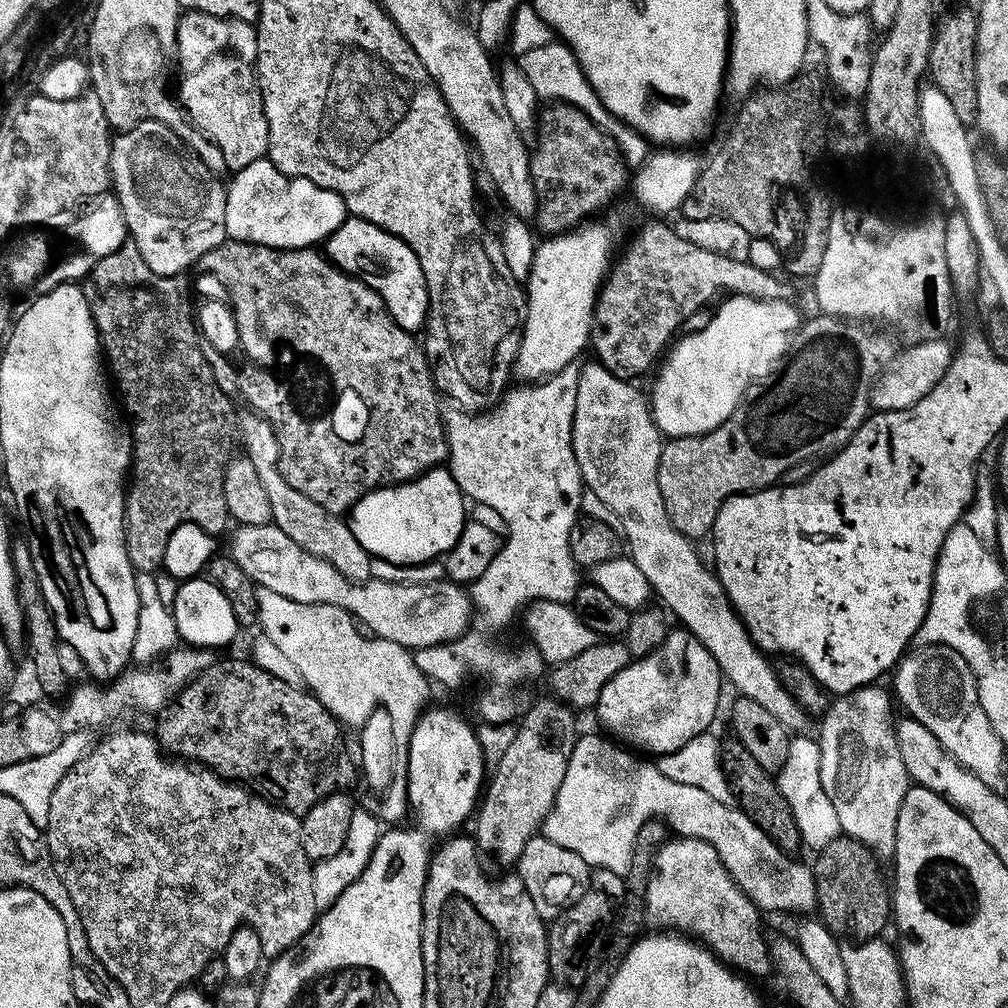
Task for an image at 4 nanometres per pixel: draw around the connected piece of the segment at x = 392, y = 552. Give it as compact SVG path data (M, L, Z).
M437 466L417 476L415 480L405 480L402 484L365 492L364 497L352 508L350 527L354 538L358 538L369 556L377 561L385 560L388 564L424 564L435 556L443 557L458 542L459 534L466 523L464 499L465 493L456 484L451 471L447 467Z

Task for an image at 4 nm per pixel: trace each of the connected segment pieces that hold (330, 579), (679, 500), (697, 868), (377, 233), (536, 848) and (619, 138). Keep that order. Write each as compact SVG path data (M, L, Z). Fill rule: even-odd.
M274 523L262 526L239 525L235 530L231 533L233 536L228 546L228 556L257 587L272 590L274 594L306 605L338 606L350 613L377 639L397 642L409 650L429 648L459 639L471 625L470 618L474 614L471 595L459 583L453 583L447 578L418 584L402 584L377 578L350 581L336 567L298 546Z
M737 411L719 426L701 436L678 436L669 439L660 451L658 490L666 506L666 514L676 529L689 538L707 537L721 506L731 496L770 488L777 483L780 464L762 461L748 448L740 429L743 417Z
M693 836L671 839L657 850L648 885L642 891L647 919L656 924L688 920L687 931L696 932L692 933L695 939L729 965L740 964L741 973L750 972L754 976L771 973L770 940L764 937L764 928L760 925L761 909L736 885L718 858L718 850L714 850L710 842L702 842Z
M348 218L336 232L328 235L326 255L347 276L361 280L374 290L388 307L388 315L401 333L416 332L430 320L426 274L418 262L418 254L394 234L359 218Z
M543 834L529 838L514 868L530 894L530 902L534 902L534 910L538 910L540 919L545 922L551 922L555 916L563 917L566 909L590 887L590 865L578 858L574 850L550 842L550 838Z
M553 40L544 46L534 47L528 52L519 55L519 66L530 85L534 87L539 99L548 99L548 102L559 102L574 105L575 108L582 110L590 119L603 128L621 150L621 156L624 163L631 169L638 169L650 155L650 146L647 140L640 133L633 130L627 124L612 117L601 104L597 92L590 86L585 72L581 70L580 63L577 61L575 54L568 48L568 45Z

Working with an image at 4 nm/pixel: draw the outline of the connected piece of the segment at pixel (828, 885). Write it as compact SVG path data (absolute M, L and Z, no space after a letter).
M839 835L834 842L830 842L815 853L816 861L811 861L812 877L816 880L816 908L819 919L837 937L852 936L853 941L874 940L881 935L880 932L887 924L890 924L890 894L884 890L884 884L880 881L880 872L876 869L878 860L873 853L868 851L865 844L859 844L846 835Z

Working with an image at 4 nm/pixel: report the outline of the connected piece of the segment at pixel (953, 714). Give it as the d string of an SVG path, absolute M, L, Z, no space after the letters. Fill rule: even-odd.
M941 644L921 645L917 649L905 653L892 674L892 692L897 703L904 706L904 712L930 730L939 745L944 740L1000 740L986 718L977 694L976 676L966 660Z

